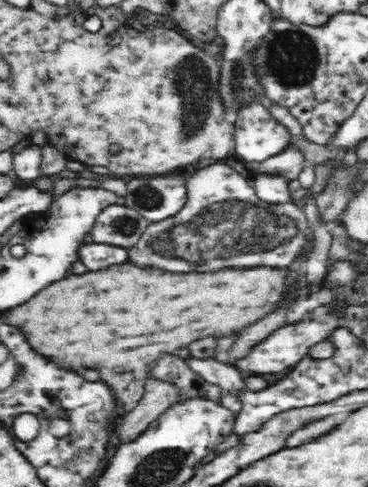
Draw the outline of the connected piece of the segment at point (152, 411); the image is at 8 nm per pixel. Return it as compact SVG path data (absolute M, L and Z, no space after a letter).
M149 376L145 381L141 400L131 412L125 411L123 422L117 427L119 440L124 443L135 440L148 424L157 420L177 400L177 387Z

